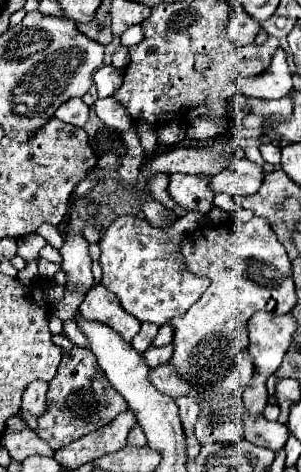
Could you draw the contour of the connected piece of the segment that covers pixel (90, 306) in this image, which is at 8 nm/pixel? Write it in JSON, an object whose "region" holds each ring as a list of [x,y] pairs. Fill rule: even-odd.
{"region":[[[95,284],[87,292],[85,300],[79,306],[79,312],[83,312],[87,320],[97,320],[115,328],[115,332],[119,332],[125,340],[133,340],[133,336],[141,328],[141,322],[135,320],[135,316],[131,316],[129,312],[123,312],[119,300],[115,300],[115,296],[111,296],[111,292],[103,288],[103,284]]]}

